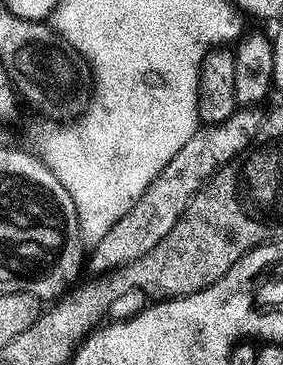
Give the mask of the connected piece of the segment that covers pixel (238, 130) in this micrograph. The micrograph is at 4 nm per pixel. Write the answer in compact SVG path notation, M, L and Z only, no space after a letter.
M237 109L223 122L210 126L209 131L202 130L194 135L175 157L166 165L157 177L148 185L146 192L135 201L128 213L119 217L107 233L92 248L93 256L88 256L87 267L93 271L116 272L129 263L134 263L139 257L151 253L171 229L179 221L179 217L189 207L190 201L197 195L198 191L221 170L226 167L236 155L241 155L249 148L249 143L255 137L255 133L261 127L262 112L257 109Z

